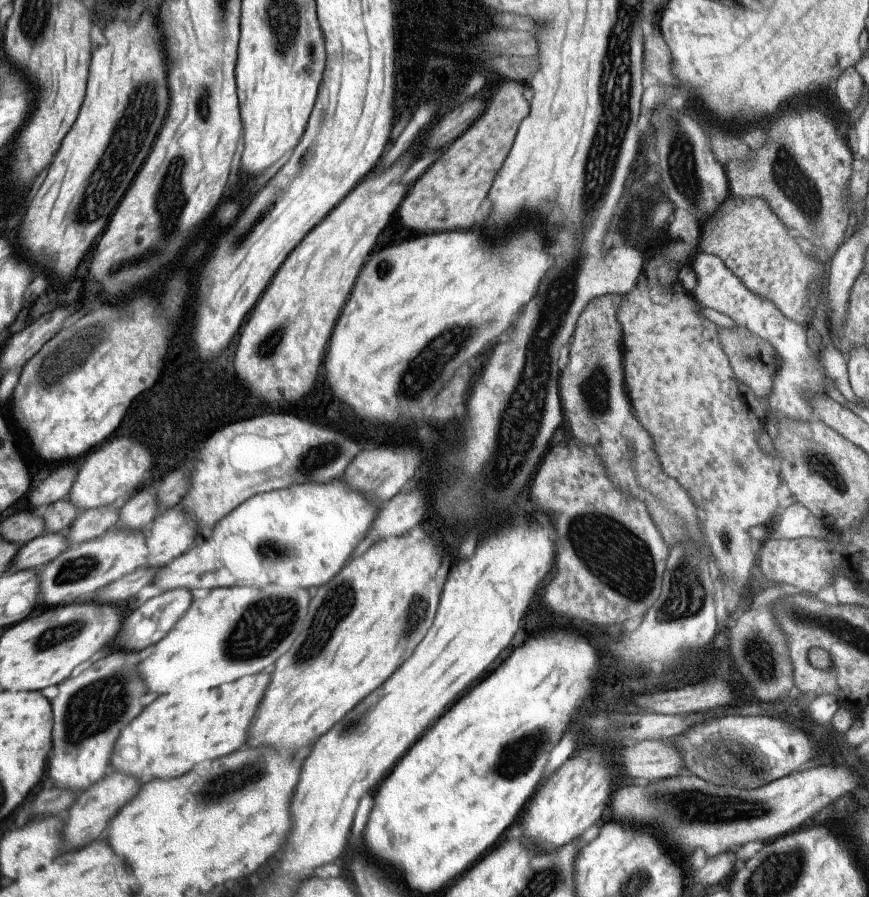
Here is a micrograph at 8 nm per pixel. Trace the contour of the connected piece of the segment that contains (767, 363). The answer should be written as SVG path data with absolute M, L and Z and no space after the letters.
M737 327L735 330L728 331L718 328L719 344L729 359L730 368L737 382L745 384L755 398L767 397L771 392L771 380L777 371L775 368L775 350L771 344L761 340L759 336L747 332L747 328Z

